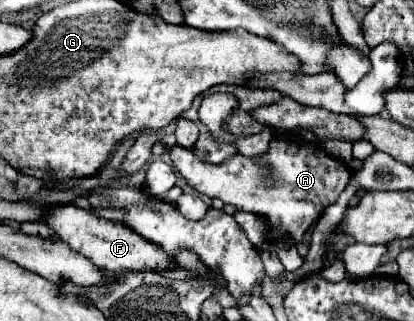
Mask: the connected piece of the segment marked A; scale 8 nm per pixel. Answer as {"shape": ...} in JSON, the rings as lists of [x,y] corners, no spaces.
{"shape":[[[271,140],[263,158],[243,158],[241,154],[235,154],[235,158],[229,158],[219,166],[209,166],[195,156],[193,150],[179,144],[169,150],[169,156],[177,172],[197,192],[219,198],[241,212],[265,216],[269,222],[269,242],[281,238],[289,238],[295,244],[303,242],[305,232],[323,216],[323,210],[339,198],[351,178],[347,164],[325,154],[317,142]]]}

